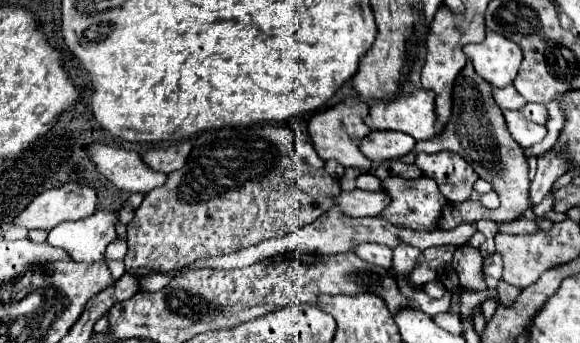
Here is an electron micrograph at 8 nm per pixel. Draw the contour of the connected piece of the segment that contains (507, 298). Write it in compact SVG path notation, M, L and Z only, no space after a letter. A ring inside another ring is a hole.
M500 279L500 281L498 281L498 301L500 301L500 303L504 303L504 305L514 303L518 293L520 293L520 291L518 291L514 285L506 283L504 279Z

